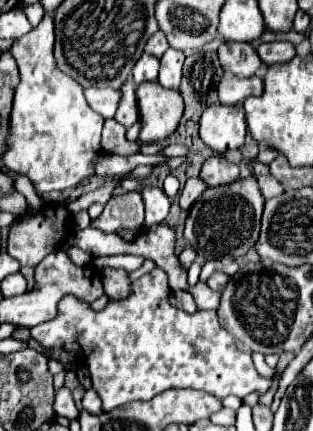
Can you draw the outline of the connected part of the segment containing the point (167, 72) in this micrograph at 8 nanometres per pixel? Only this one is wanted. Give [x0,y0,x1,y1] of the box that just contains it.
[159,49,185,89]

